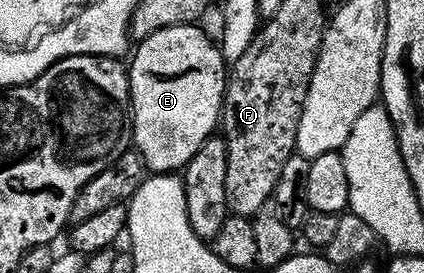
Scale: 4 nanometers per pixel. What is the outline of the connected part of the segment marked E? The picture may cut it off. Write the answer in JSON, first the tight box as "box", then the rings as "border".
{"box":[129,23,229,173],"border":[[[182,23],[181,25],[173,25],[169,29],[157,29],[157,33],[149,33],[149,37],[138,40],[139,47],[130,56],[129,62],[129,78],[131,81],[131,134],[133,136],[134,150],[139,152],[139,156],[143,159],[144,168],[151,173],[179,173],[187,166],[187,162],[193,157],[193,153],[197,153],[197,149],[201,149],[201,145],[205,145],[205,141],[212,138],[216,134],[217,128],[221,123],[223,113],[223,94],[227,92],[227,77],[229,74],[228,64],[224,62],[220,48],[217,46],[216,40],[210,39],[205,32],[195,23]]]}

